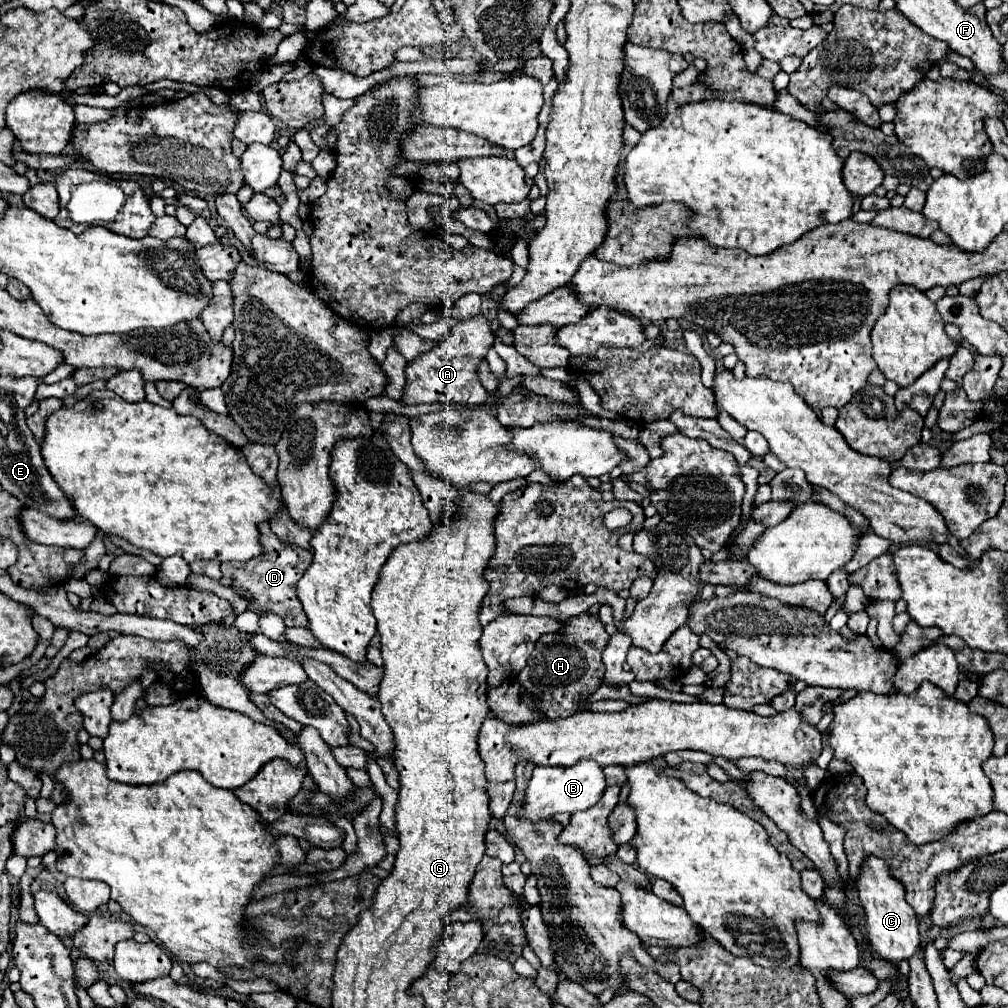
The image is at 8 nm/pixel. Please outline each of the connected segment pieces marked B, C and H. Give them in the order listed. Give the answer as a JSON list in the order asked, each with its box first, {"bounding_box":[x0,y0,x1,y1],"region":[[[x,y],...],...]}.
[{"bounding_box":[520,759,606,819],"region":[[[580,759],[572,767],[536,767],[526,789],[526,805],[520,813],[526,819],[552,817],[556,813],[576,813],[596,805],[606,789],[606,777],[602,767],[592,759]]]},{"bounding_box":[856,857,920,963],"region":[[[864,857],[860,869],[862,873],[856,879],[856,887],[866,913],[866,935],[870,939],[870,951],[890,963],[910,959],[920,947],[920,937],[916,913],[904,899],[904,885],[892,875],[886,861],[878,857]]]},{"bounding_box":[518,613,610,719],"region":[[[582,613],[578,617],[572,617],[564,623],[562,633],[550,633],[538,639],[538,645],[534,653],[528,657],[528,665],[518,673],[518,681],[522,683],[524,691],[528,691],[534,699],[538,709],[548,717],[548,719],[558,719],[558,717],[570,717],[574,711],[578,711],[578,705],[586,701],[602,683],[604,683],[604,663],[602,663],[602,651],[606,647],[606,641],[610,635],[604,629],[604,623],[598,617],[590,617],[588,613]]]}]

